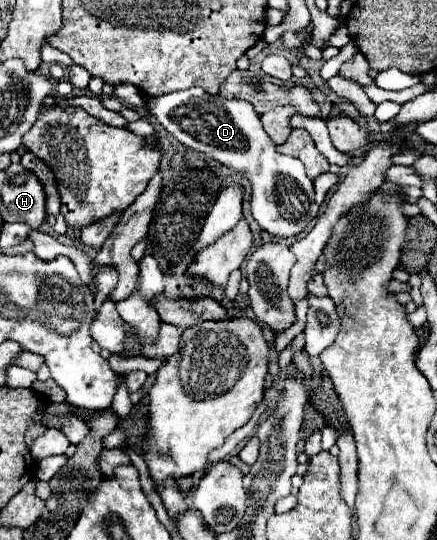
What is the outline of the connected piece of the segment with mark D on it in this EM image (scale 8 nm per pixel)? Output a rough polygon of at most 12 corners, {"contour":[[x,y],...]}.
{"contour":[[201,88],[145,100],[185,148],[245,174],[279,238],[319,212],[253,104]]}

